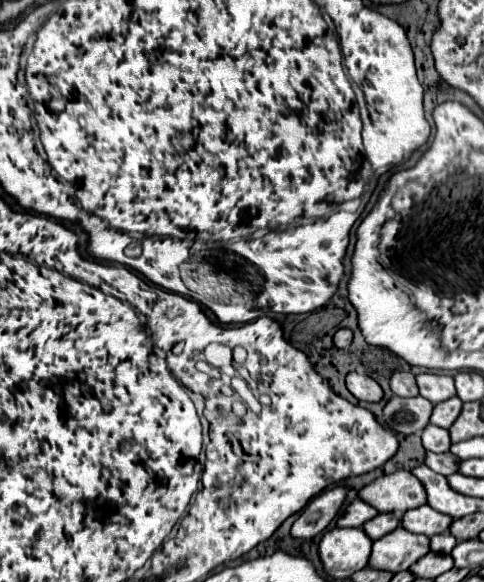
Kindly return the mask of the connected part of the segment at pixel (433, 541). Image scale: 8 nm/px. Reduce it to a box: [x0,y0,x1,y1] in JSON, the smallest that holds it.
[430,532,456,554]

